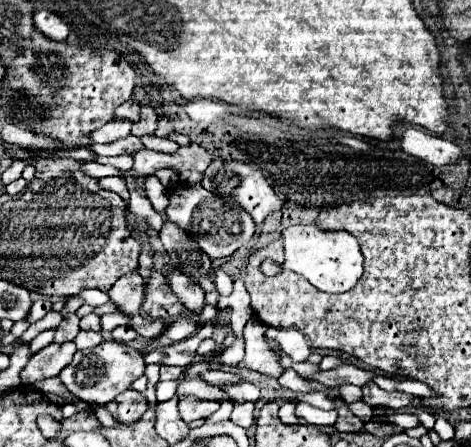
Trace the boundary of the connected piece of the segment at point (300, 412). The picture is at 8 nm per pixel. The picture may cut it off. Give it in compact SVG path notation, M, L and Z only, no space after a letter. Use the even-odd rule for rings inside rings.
M297 403L295 415L305 419L305 423L311 423L311 425L333 425L337 421L335 409L323 411L323 409L317 409L317 407L307 405L307 403Z

